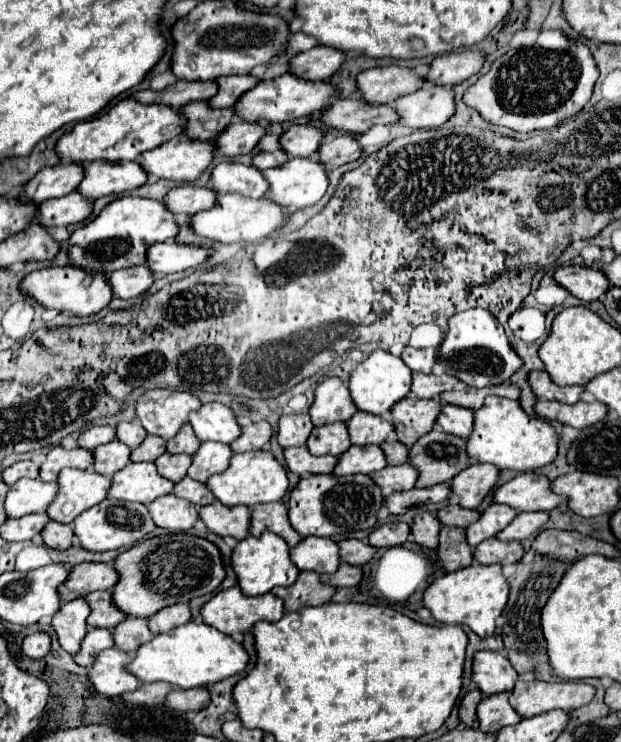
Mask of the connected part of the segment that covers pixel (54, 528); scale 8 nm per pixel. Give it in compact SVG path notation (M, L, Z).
M49 522L41 534L43 534L43 542L49 548L57 548L57 550L67 550L75 538L71 524L61 524L61 522Z

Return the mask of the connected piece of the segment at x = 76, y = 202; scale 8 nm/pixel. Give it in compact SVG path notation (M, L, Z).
M71 192L67 196L41 202L37 206L35 224L41 224L45 228L79 224L91 214L91 208L93 204L87 198L83 198L79 192Z

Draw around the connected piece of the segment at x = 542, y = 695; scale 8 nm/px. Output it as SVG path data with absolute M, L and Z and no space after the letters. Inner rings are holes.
M517 682L511 692L511 706L523 716L531 718L555 708L575 710L589 704L595 696L595 688L585 682Z

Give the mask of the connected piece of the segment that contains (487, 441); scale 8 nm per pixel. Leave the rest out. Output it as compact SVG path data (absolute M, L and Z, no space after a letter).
M489 396L485 404L475 410L475 428L467 440L467 454L477 462L495 464L499 470L535 470L551 464L557 458L559 434L555 428L539 416L529 416L519 400L509 400L501 396Z

